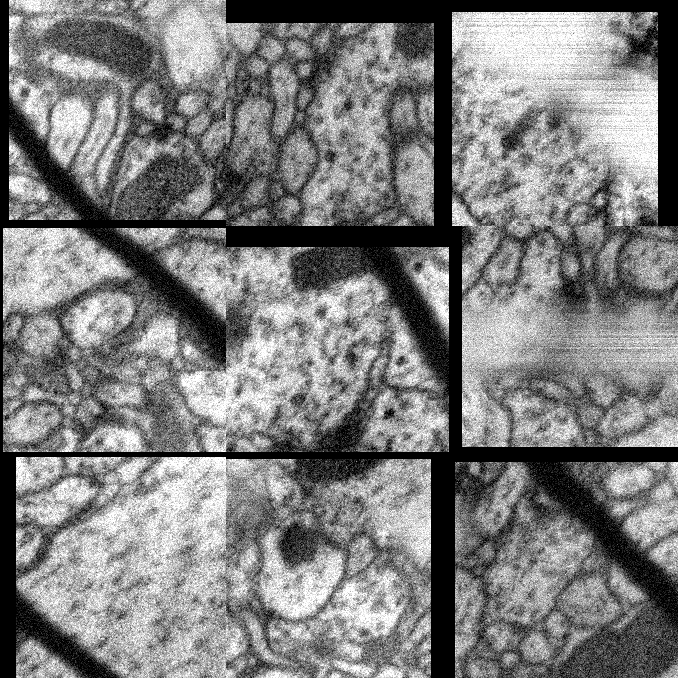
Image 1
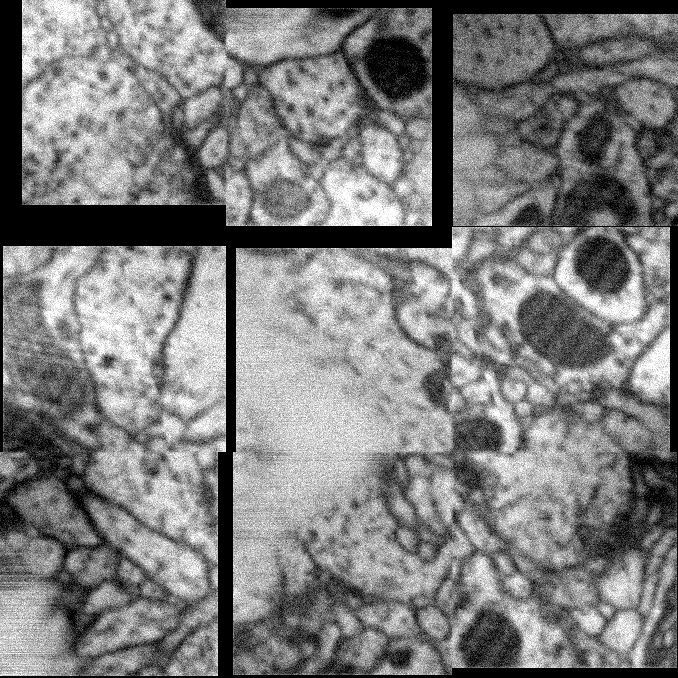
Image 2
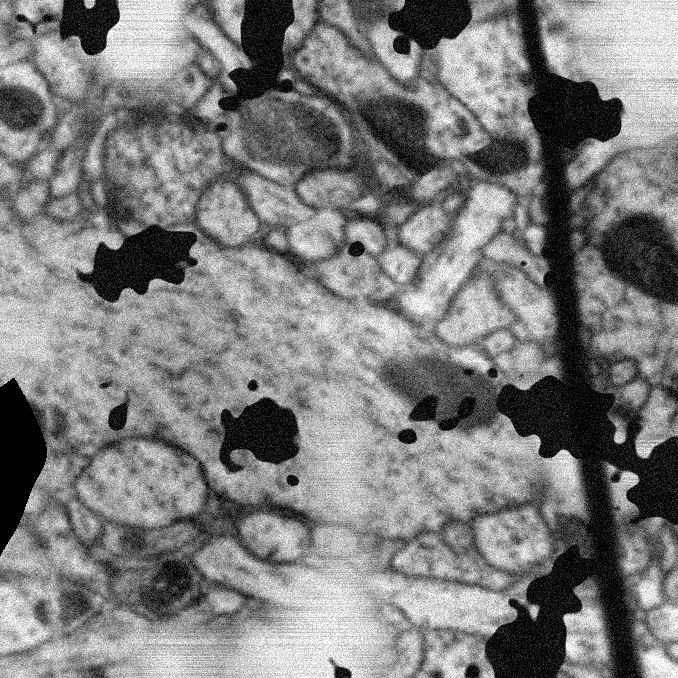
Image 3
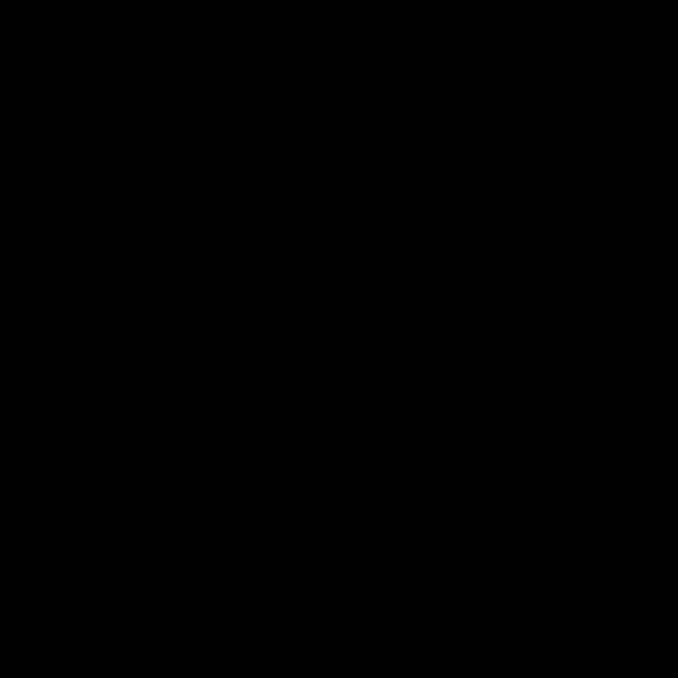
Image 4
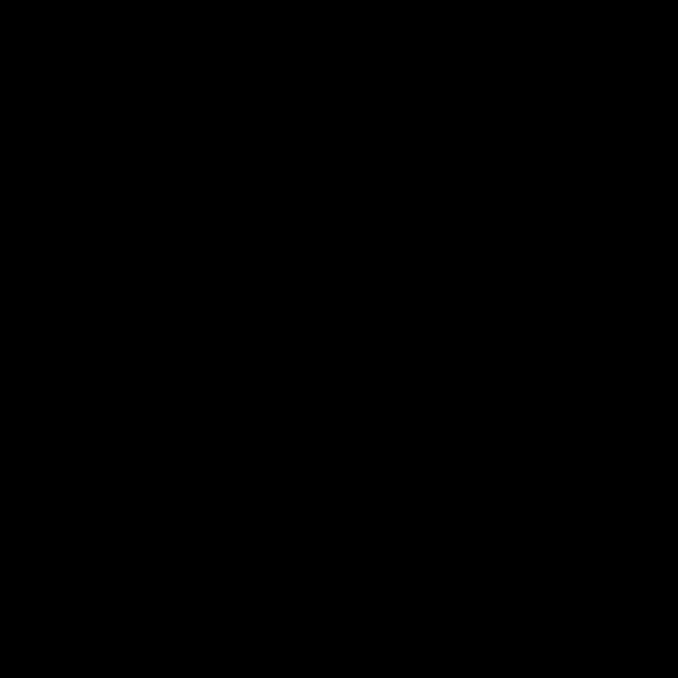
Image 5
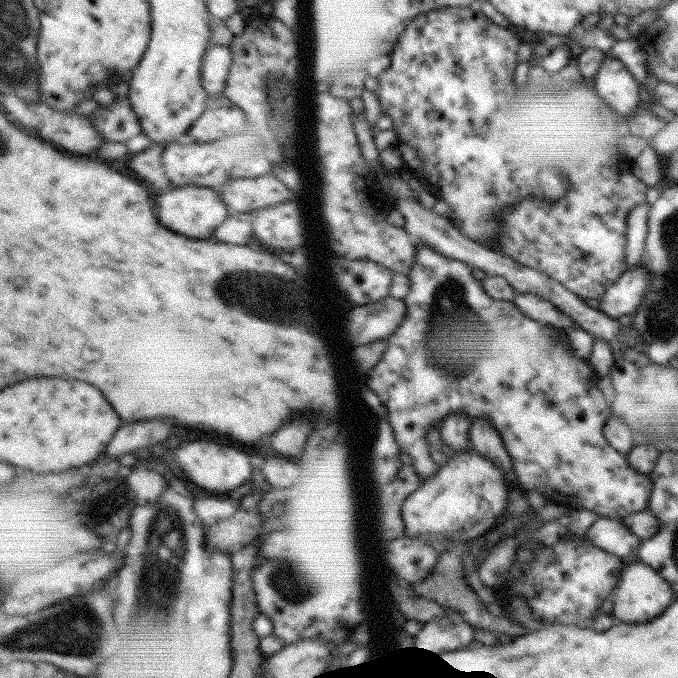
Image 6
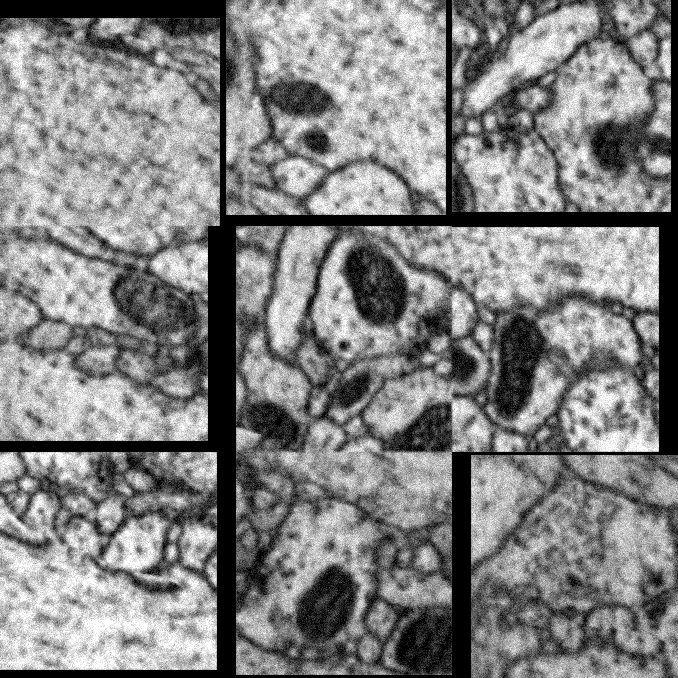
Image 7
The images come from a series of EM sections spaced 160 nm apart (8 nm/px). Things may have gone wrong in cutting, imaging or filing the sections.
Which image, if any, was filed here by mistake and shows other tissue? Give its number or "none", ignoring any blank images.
none

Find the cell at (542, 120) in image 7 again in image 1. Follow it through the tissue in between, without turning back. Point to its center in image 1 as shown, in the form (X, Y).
(520, 160)

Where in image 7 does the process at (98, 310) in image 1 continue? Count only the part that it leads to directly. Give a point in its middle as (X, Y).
(195, 267)

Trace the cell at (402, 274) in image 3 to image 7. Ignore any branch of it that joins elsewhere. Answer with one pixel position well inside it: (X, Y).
(116, 23)

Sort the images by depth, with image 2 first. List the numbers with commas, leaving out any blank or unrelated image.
2, 6, 1, 3, 7

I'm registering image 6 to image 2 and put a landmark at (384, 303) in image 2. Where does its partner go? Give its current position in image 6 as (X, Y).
(129, 209)

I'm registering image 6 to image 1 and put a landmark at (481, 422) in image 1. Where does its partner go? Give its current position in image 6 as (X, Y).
(163, 92)

